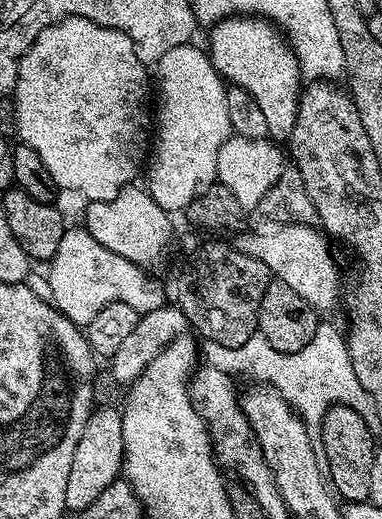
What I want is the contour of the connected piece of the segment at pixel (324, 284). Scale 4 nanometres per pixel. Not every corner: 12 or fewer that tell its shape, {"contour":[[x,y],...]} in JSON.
{"contour":[[313,225],[242,232],[235,247],[267,263],[313,309],[338,304],[330,238]]}

